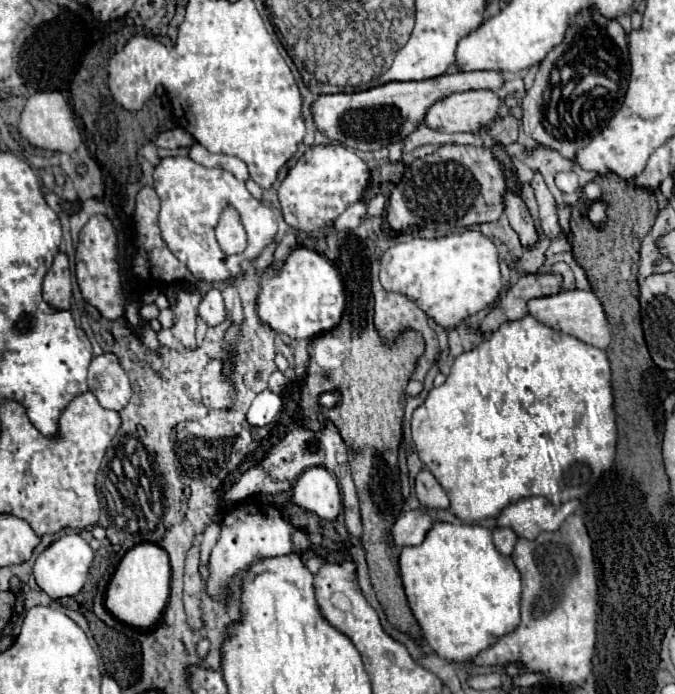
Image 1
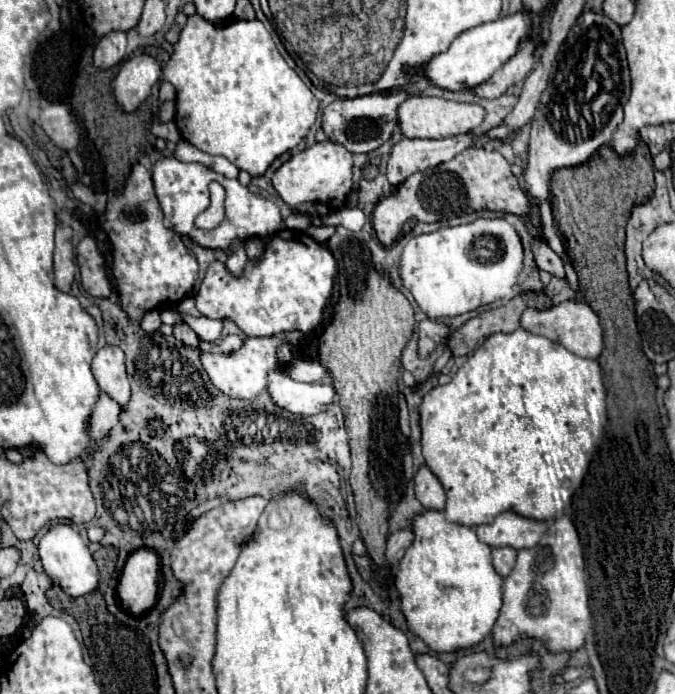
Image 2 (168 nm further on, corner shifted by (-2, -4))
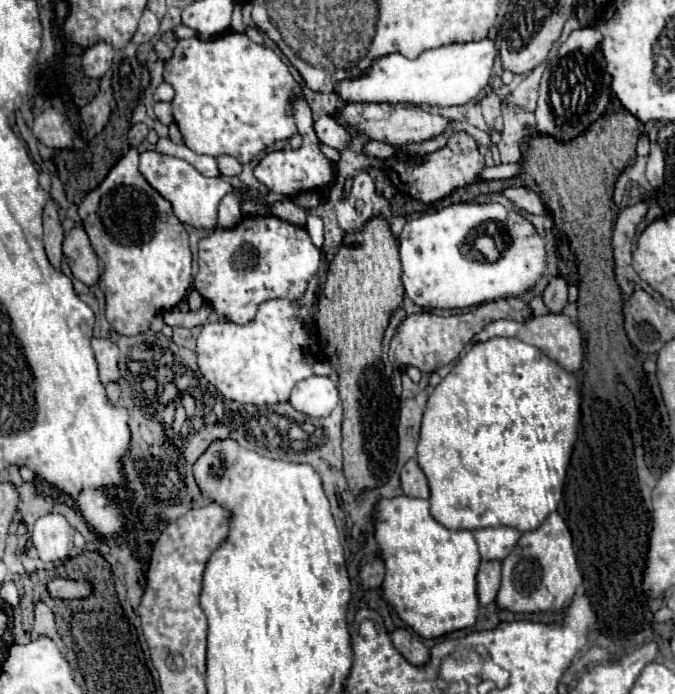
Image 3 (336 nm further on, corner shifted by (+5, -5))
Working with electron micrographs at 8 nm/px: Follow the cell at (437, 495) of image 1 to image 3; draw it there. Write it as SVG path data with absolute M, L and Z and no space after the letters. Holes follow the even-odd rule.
M409 459L401 469L401 489L407 497L419 497L429 499L429 485L425 479L425 473L417 465L415 459Z

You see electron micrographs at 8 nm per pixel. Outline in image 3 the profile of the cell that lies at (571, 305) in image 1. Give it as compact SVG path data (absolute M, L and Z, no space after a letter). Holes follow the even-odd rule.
M547 313L543 317L533 317L525 323L517 323L517 321L493 321L489 325L485 325L485 329L481 333L477 333L473 337L473 341L487 341L491 337L517 337L529 345L535 345L537 349L541 349L547 357L553 357L553 361L557 361L557 365L561 365L563 369L575 373L581 367L583 361L583 339L581 339L581 331L571 323L571 319L567 315L553 315Z

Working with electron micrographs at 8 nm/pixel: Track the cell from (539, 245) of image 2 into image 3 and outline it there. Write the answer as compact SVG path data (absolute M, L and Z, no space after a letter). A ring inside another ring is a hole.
M561 277L551 281L543 291L543 301L551 313L561 313L567 305L567 283Z

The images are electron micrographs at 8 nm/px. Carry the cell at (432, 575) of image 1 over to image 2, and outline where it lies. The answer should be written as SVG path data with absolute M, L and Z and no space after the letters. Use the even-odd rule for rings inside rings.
M428 510L426 514L416 516L412 530L414 542L400 560L400 570L396 574L396 588L400 594L402 612L408 620L408 628L434 652L454 652L480 644L492 632L502 608L504 578L492 564L490 546L480 542L472 528L446 522L444 514L436 510Z

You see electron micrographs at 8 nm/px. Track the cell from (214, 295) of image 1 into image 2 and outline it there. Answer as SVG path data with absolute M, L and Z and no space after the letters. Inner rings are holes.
M280 230L266 244L262 260L252 264L248 260L246 270L240 278L232 278L222 262L210 264L202 286L196 294L196 308L208 318L230 318L246 336L278 336L286 332L300 330L302 334L312 334L324 322L326 308L334 294L336 284L336 262L326 246L316 242L312 236L298 230Z

